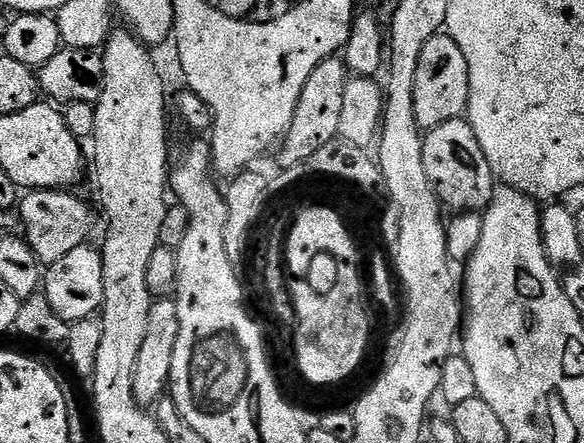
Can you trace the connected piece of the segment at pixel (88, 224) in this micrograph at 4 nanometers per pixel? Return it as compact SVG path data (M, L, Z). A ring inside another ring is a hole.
M44 188L41 190L30 190L21 197L20 200L20 224L24 231L24 238L28 242L28 246L32 248L36 254L36 258L44 266L49 266L60 262L60 258L64 258L64 254L68 254L71 250L76 250L76 246L87 243L91 239L90 231L94 228L94 212L81 200L78 196L73 196L73 191L59 190L56 188Z

